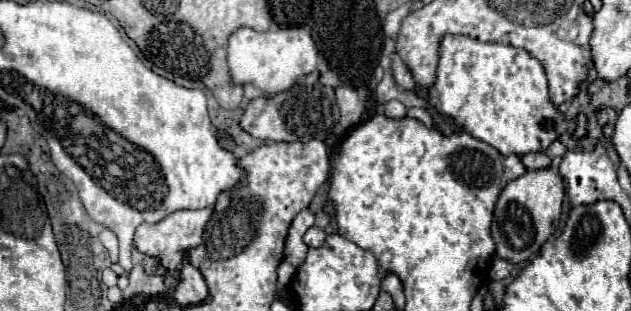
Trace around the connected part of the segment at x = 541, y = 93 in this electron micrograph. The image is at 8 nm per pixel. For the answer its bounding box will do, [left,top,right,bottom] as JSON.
[428,35,570,155]

